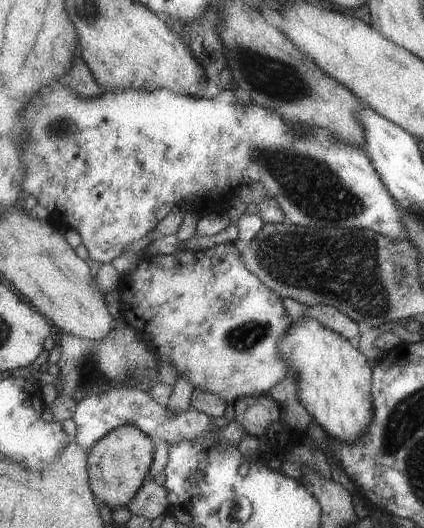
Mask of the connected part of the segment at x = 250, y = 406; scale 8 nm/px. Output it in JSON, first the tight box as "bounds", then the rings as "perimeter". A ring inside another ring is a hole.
{"bounds":[235,397,281,437],"perimeter":[[[239,397],[235,401],[235,421],[245,425],[245,431],[253,437],[267,437],[267,431],[273,423],[281,421],[279,403],[269,397]]]}

